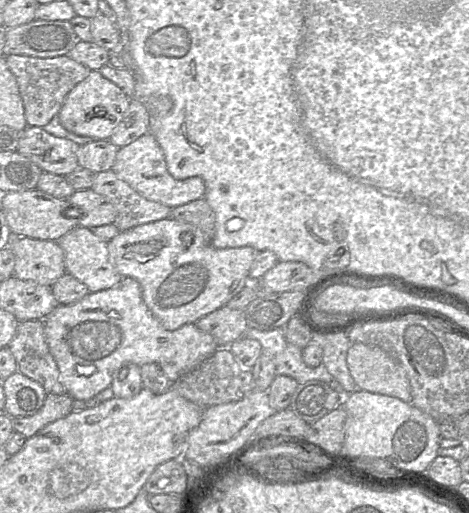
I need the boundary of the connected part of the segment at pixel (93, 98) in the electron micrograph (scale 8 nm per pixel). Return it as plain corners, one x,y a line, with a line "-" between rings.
90,70
88,76
66,95
58,112
62,126
79,136
107,140
122,120
132,98
98,70

